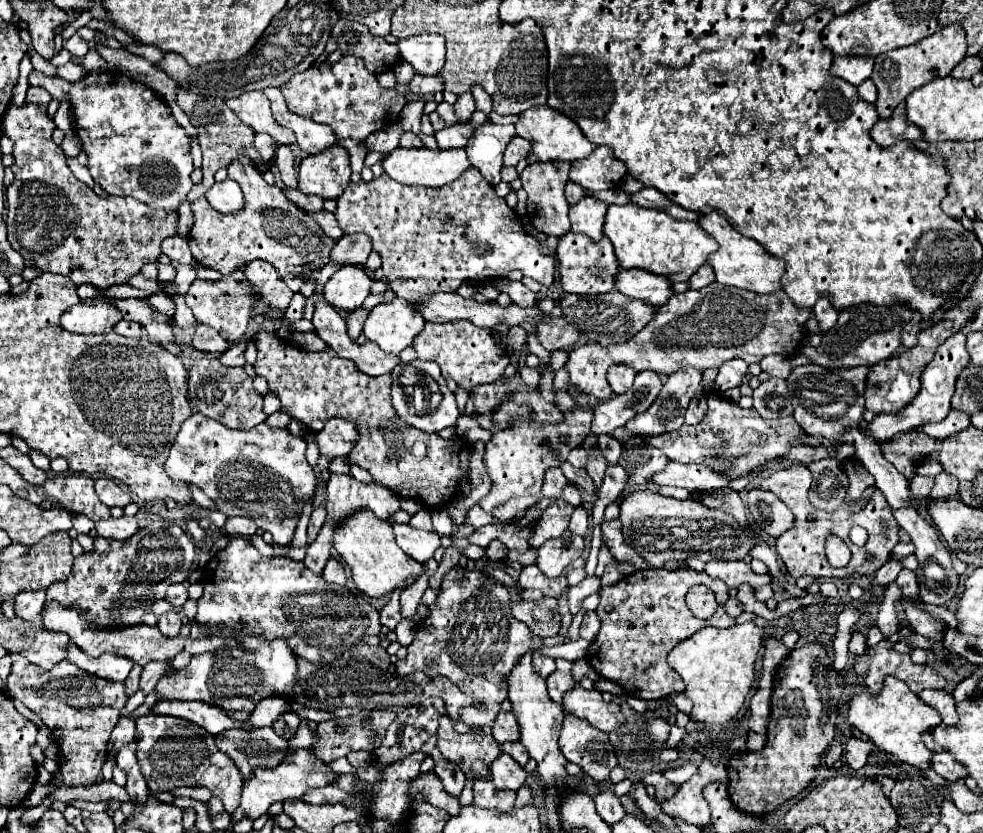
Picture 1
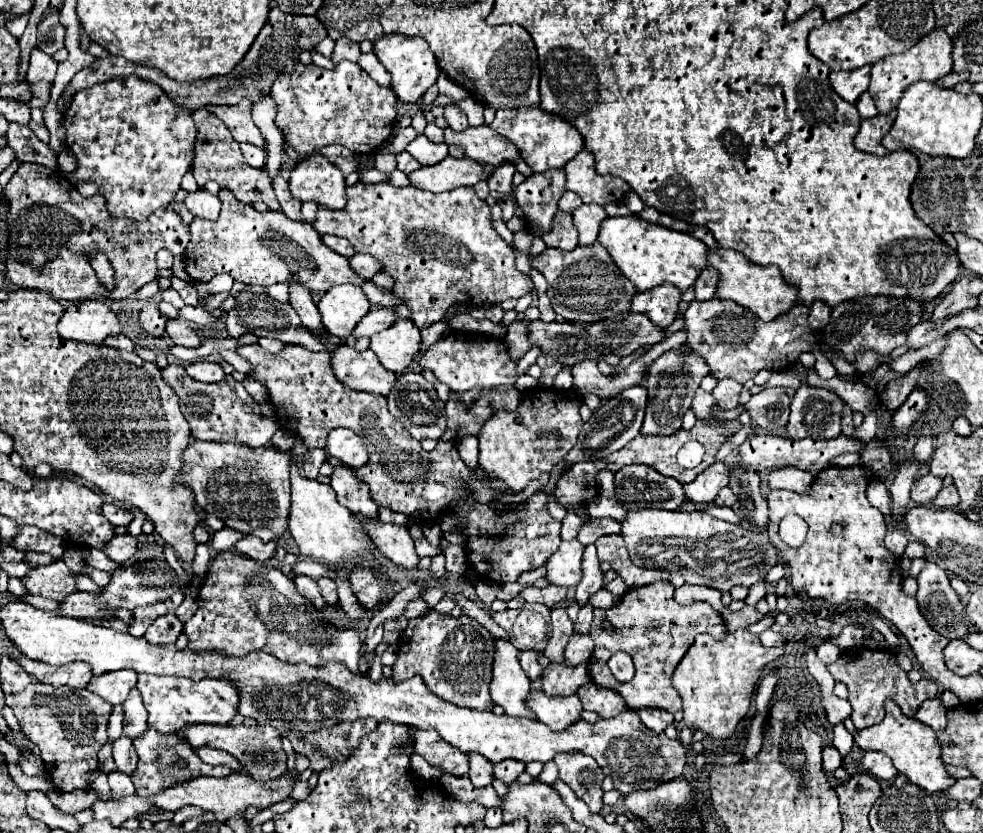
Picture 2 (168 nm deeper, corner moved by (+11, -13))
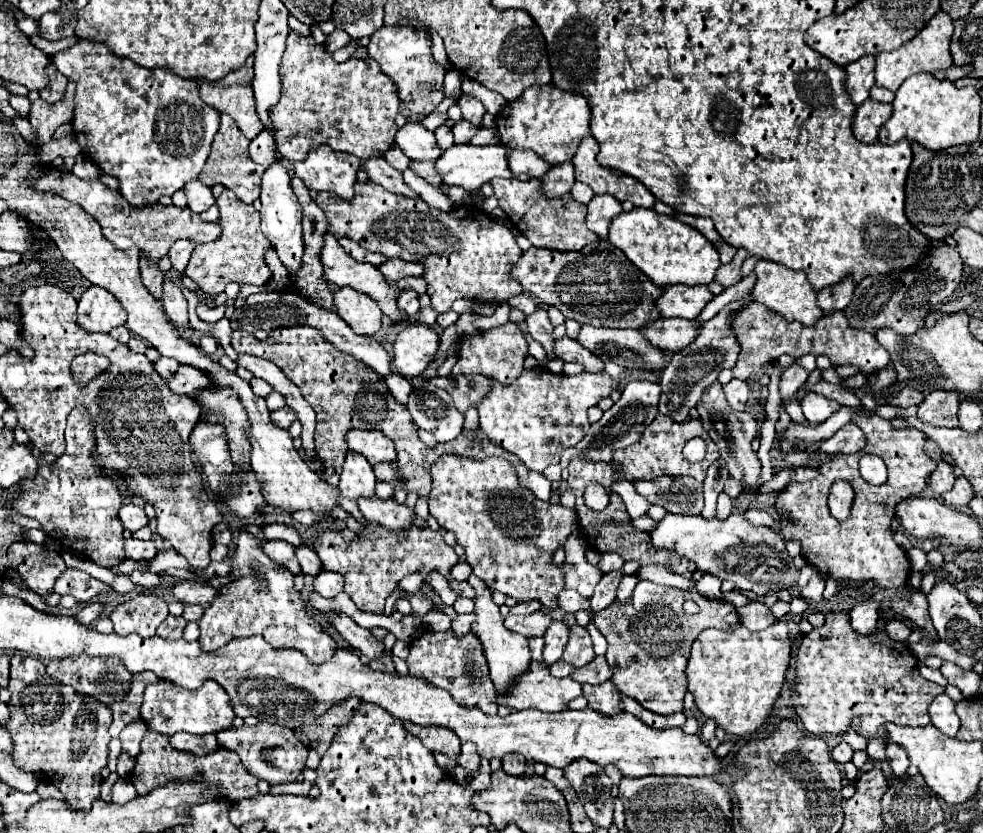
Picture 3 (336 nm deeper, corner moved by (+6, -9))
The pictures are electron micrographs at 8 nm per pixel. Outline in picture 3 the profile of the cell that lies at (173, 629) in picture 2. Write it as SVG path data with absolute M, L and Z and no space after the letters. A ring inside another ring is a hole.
M168 616L168 620L166 622L162 622L160 624L160 628L158 628L158 636L160 638L168 638L168 640L178 640L178 638L182 638L182 630L184 630L184 626L186 626L186 620L182 618L182 616Z

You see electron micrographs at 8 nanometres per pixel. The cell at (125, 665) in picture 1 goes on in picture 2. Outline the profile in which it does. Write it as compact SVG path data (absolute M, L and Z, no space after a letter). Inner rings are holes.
M129 670L107 672L101 676L93 676L87 684L87 690L101 696L109 704L123 704L127 700L129 690L137 684L137 674Z

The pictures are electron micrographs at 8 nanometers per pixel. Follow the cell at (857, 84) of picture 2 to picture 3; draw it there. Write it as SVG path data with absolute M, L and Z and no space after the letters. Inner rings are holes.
M862 56L862 60L856 60L854 64L848 64L844 70L848 74L846 78L846 92L850 94L852 102L858 106L870 96L870 88L874 86L874 56Z

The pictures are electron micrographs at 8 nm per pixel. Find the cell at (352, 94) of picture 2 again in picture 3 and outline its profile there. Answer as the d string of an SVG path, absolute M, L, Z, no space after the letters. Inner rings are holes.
M290 30L280 64L280 82L280 100L268 112L282 158L298 162L306 158L310 148L328 144L336 152L370 160L384 156L394 144L398 132L394 118L400 102L394 84L390 84L390 78L386 78L374 60L350 58L338 64L326 46L316 44L312 36Z

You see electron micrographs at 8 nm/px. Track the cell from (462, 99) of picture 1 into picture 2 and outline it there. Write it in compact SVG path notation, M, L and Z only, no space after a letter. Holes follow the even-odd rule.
M457 104L445 106L445 120L449 120L449 128L453 128L453 130L461 130L461 128L469 126L465 112Z

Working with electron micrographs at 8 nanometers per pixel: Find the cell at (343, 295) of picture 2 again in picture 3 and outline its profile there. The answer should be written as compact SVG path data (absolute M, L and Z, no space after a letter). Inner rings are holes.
M340 288L334 294L334 306L338 310L338 316L350 324L350 328L356 334L372 336L382 326L382 310L370 296L362 292L354 292L352 288Z

